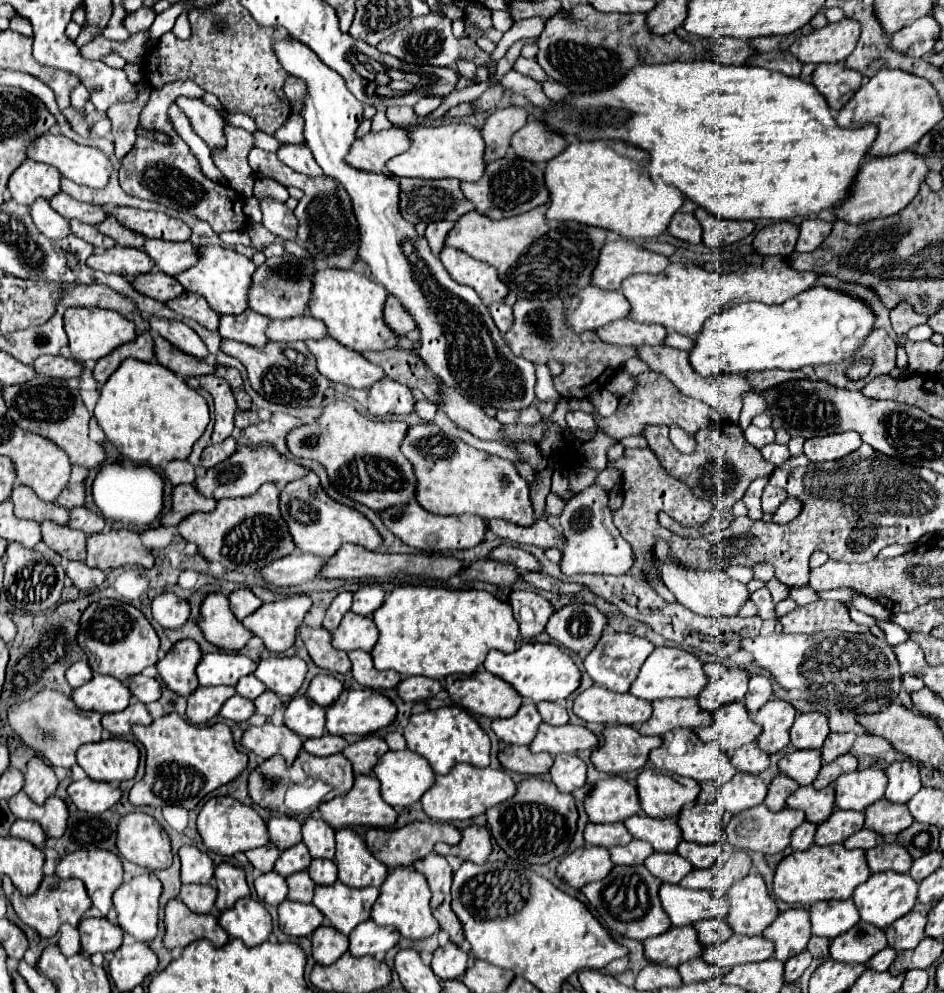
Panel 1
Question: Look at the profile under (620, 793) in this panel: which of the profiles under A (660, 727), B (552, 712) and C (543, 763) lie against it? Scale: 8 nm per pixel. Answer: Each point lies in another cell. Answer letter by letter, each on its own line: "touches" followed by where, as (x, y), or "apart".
A: apart
B: apart
C: apart

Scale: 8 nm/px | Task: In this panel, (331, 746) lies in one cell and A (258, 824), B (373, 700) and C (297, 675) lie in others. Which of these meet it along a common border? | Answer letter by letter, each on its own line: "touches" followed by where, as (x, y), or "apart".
A: apart
B: touches (334, 734)
C: apart

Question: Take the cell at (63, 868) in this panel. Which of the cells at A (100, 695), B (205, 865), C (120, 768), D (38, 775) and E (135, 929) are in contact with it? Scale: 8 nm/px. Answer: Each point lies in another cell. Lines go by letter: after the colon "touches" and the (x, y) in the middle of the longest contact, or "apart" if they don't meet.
A: apart
B: apart
C: apart
D: apart
E: touches (114, 891)

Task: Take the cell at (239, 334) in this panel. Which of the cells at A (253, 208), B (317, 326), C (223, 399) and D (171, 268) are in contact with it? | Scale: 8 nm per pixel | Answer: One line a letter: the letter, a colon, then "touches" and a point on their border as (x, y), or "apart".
A: apart
B: touches (266, 329)
C: apart
D: apart

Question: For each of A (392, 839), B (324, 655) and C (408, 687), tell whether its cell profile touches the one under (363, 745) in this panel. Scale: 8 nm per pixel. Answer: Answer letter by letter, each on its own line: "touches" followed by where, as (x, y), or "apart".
A: apart
B: apart
C: apart

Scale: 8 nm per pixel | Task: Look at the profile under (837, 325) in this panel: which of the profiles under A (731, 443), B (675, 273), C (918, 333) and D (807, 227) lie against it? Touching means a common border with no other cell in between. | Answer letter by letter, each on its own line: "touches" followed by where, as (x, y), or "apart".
A: apart
B: touches (749, 301)
C: apart
D: apart

